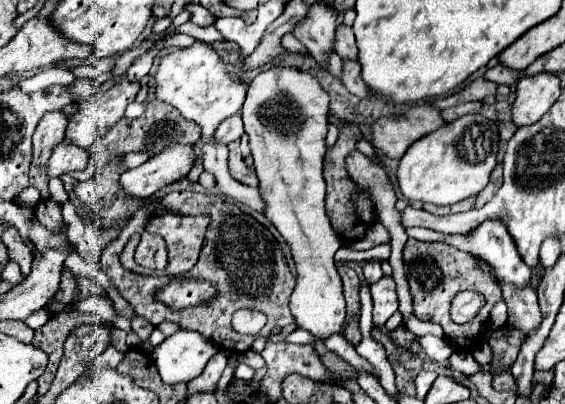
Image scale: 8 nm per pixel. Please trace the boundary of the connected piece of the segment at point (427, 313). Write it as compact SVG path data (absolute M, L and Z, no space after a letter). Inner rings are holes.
M409 239L405 249L403 249L403 259L405 259L405 273L407 273L407 281L409 281L409 289L413 295L413 307L415 307L415 317L421 321L431 321L431 323L439 323L447 335L447 339L451 341L451 345L457 351L471 351L483 337L479 337L485 331L485 325L489 321L489 313L495 307L497 301L503 299L501 295L501 287L495 281L493 275L489 275L487 271L479 269L479 261L465 251L459 251L447 243L423 243L417 239ZM471 289L471 291L479 291L485 295L485 305L483 309L477 313L477 317L469 323L457 325L451 321L449 309L451 309L451 301L457 293Z

